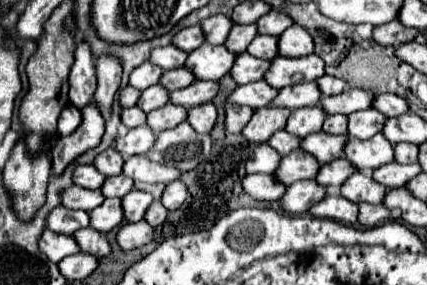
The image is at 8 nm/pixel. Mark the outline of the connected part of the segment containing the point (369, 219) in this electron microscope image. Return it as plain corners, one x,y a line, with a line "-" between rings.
359,202
359,224
365,228
375,228
381,226
385,222
391,220
399,220
401,212
399,210
389,210
383,204
367,204
367,202

